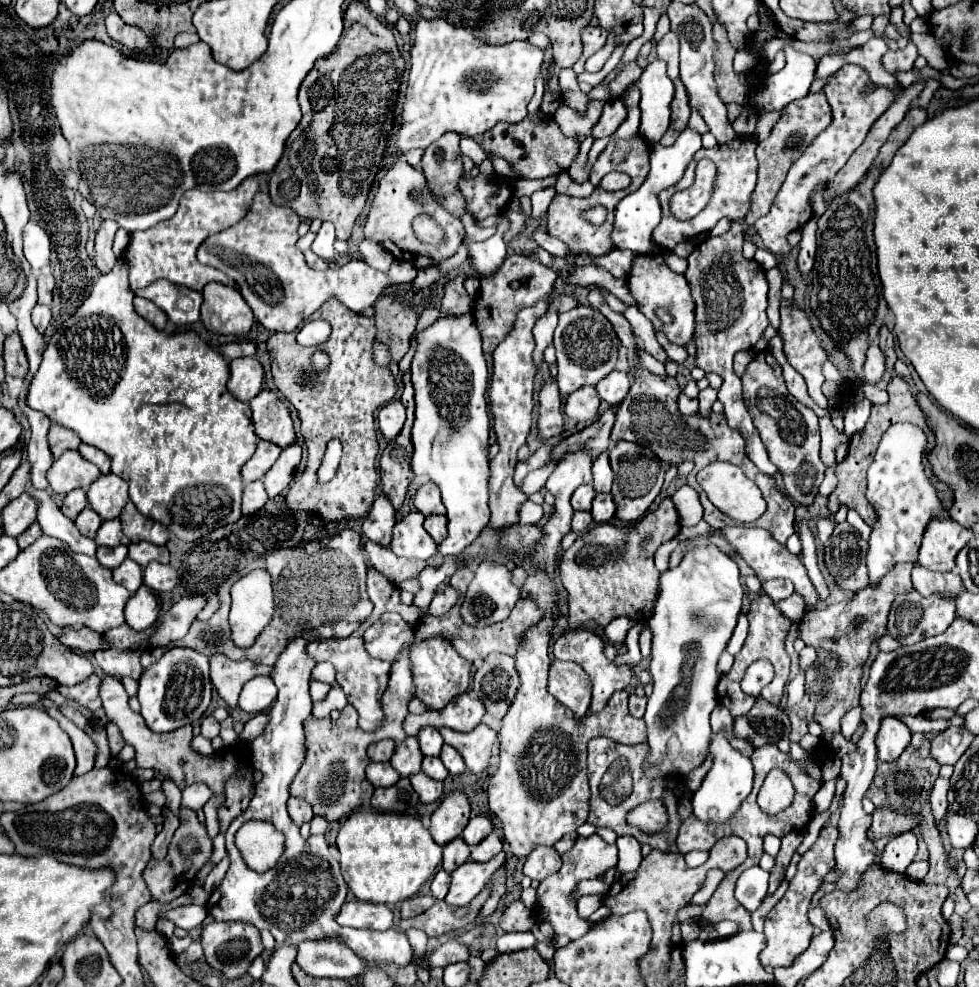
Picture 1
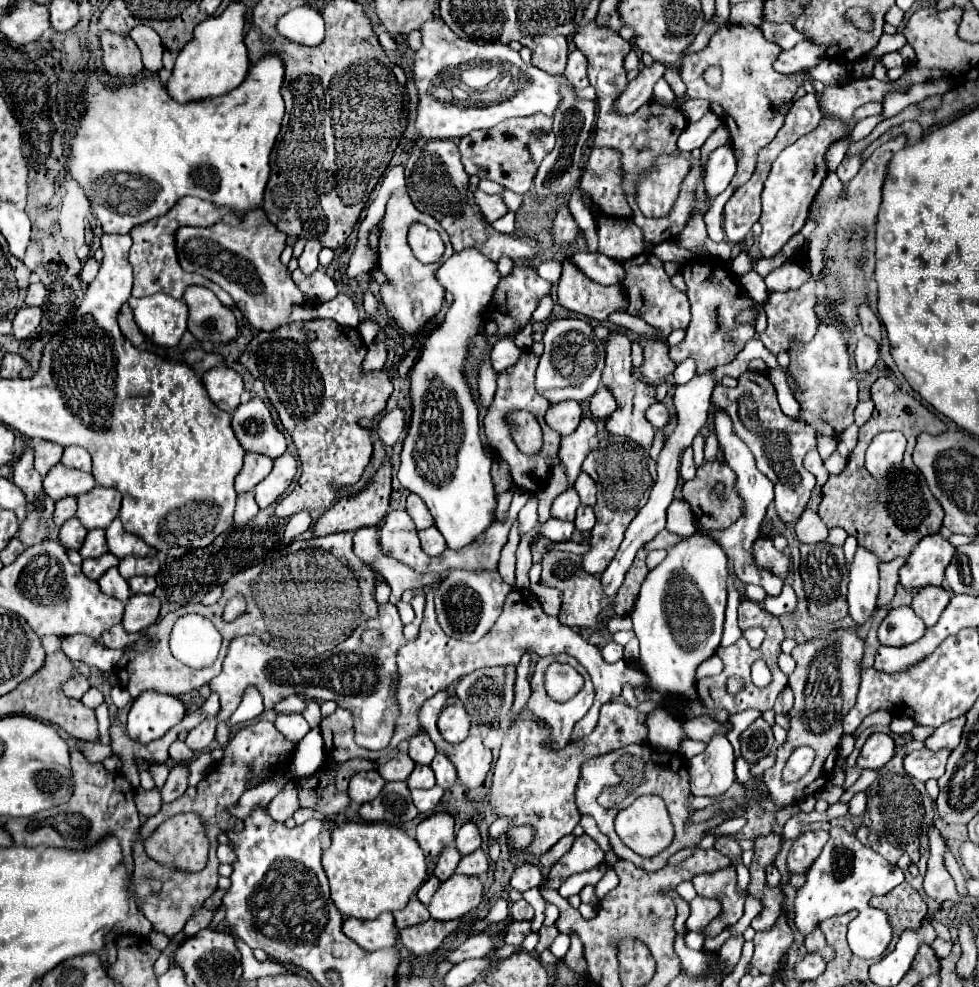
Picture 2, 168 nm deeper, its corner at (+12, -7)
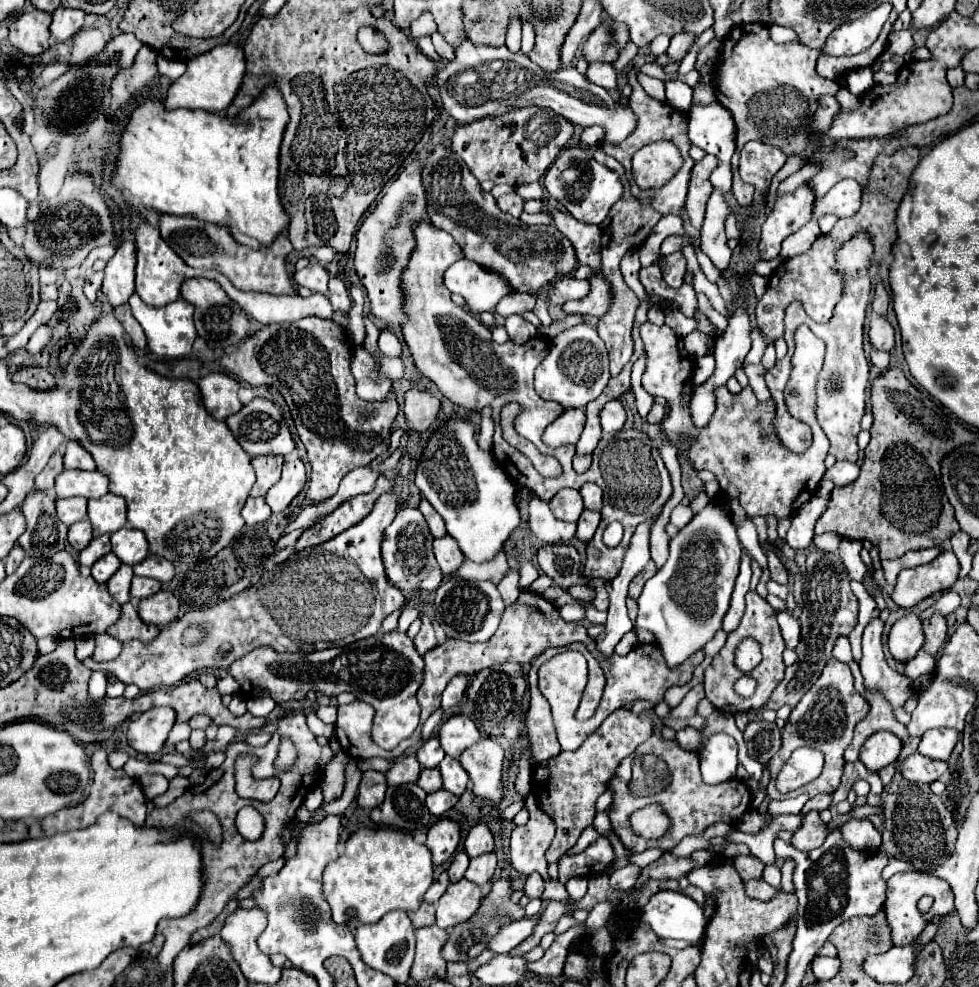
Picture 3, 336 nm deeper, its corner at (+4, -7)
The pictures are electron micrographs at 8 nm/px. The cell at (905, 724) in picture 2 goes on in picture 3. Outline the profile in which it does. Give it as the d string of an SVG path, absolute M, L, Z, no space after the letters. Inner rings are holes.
M879 618L869 622L863 632L863 658L859 662L863 686L869 692L881 692L891 702L895 718L906 725L910 722L911 715L903 710L903 704L915 696L915 688L909 678L887 666L881 648L881 632L883 622Z

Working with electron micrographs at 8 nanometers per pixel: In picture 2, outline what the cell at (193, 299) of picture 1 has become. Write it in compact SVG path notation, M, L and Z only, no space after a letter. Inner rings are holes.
M153 294L145 298L129 298L135 322L145 336L157 346L177 346L187 330L189 308L185 300L169 298L167 294Z

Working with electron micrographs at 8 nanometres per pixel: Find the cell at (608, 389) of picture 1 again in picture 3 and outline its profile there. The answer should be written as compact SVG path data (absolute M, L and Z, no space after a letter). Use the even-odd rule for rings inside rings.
M619 400L607 402L601 410L601 428L605 434L619 432L627 420L627 412Z

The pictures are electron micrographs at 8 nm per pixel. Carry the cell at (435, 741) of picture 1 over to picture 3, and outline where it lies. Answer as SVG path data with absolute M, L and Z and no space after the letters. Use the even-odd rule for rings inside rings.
M431 738L429 742L425 742L417 752L417 760L421 768L437 768L443 758L445 758L445 752L437 738Z

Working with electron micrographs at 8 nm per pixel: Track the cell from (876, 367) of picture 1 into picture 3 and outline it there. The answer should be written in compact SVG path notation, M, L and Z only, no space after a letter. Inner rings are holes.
M873 316L869 322L871 344L879 350L891 350L895 344L895 330L885 316Z

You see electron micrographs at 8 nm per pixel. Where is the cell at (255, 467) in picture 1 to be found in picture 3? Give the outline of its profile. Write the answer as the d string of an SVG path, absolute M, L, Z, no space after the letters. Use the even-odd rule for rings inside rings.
M257 456L251 460L257 482L251 490L251 496L265 496L267 490L281 478L281 466L283 466L283 456Z

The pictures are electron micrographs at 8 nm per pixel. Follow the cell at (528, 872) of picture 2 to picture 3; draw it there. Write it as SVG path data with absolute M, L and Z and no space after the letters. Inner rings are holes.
M529 874L527 876L527 882L525 882L525 896L529 896L529 898L541 898L541 894L543 894L543 878L541 878L541 874Z

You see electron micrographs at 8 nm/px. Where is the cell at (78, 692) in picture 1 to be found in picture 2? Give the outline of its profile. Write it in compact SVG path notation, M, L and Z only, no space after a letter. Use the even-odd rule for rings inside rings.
M89 688L89 690L87 690L87 694L81 698L81 702L83 702L83 706L87 706L87 708L95 710L97 706L101 706L101 704L103 704L103 694L101 694L97 688Z

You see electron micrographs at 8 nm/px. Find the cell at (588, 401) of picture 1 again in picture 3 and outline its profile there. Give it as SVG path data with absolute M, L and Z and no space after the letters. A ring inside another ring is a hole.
M581 408L565 410L553 424L547 426L541 440L551 448L559 448L563 444L577 444L583 426L585 426L585 412Z

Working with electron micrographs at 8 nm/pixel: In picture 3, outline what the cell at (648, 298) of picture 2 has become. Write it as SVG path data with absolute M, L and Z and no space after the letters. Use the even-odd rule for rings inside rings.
M675 252L671 256L665 258L663 266L661 266L663 278L671 288L679 288L683 284L683 276L687 272L687 260L681 252Z

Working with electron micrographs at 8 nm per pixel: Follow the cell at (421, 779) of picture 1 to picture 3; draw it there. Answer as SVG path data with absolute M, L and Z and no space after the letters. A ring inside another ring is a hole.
M437 790L427 796L427 808L431 814L443 816L447 810L451 810L457 804L457 800L459 798L455 794L449 794L447 790Z

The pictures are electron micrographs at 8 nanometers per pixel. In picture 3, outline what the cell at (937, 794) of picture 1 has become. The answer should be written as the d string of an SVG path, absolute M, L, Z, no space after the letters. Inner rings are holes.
M897 873L887 880L885 894L887 894L887 900L885 900L883 908L885 908L885 916L887 916L887 926L891 930L893 946L909 946L935 916L943 916L953 910L953 892L951 892L949 884L937 876L929 876L927 873ZM921 896L933 896L933 900L935 900L931 910L925 914L919 912L919 908L917 908L917 902Z

